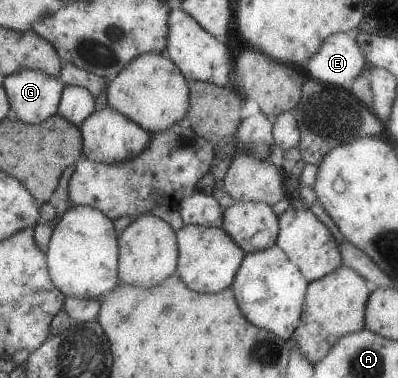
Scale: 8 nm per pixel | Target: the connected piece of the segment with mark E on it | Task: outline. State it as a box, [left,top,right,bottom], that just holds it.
[305,33,365,88]

